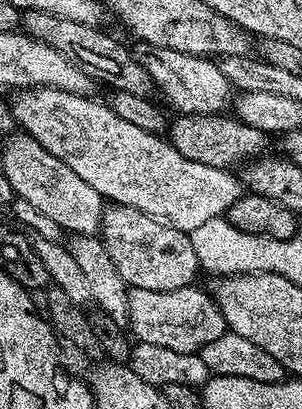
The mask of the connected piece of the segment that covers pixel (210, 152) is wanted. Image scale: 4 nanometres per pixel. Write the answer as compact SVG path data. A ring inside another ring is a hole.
M225 112L177 114L172 119L167 134L179 156L187 156L187 160L195 160L195 164L211 164L211 168L220 170L232 171L244 163L260 159L266 153L266 134L259 128L251 128L251 124L243 124L236 116Z

